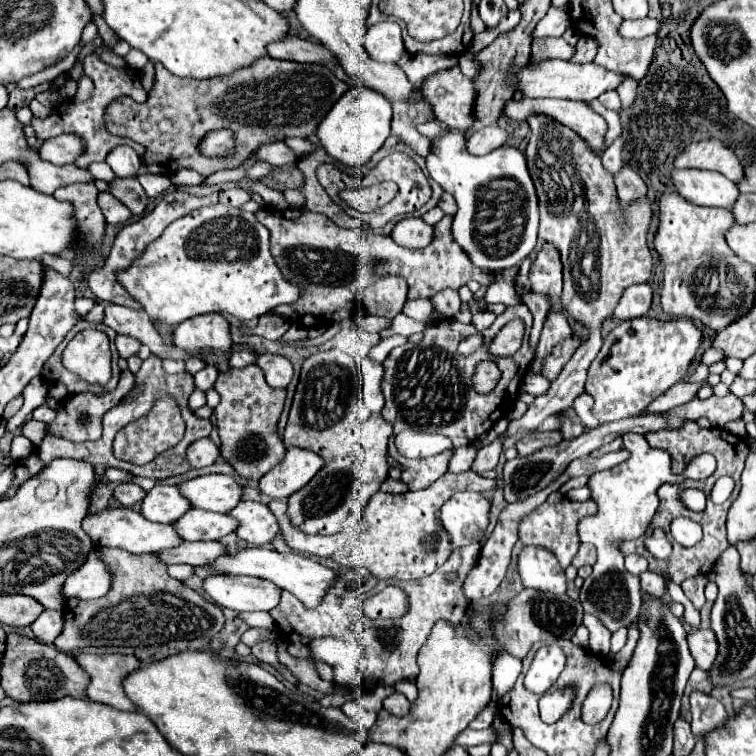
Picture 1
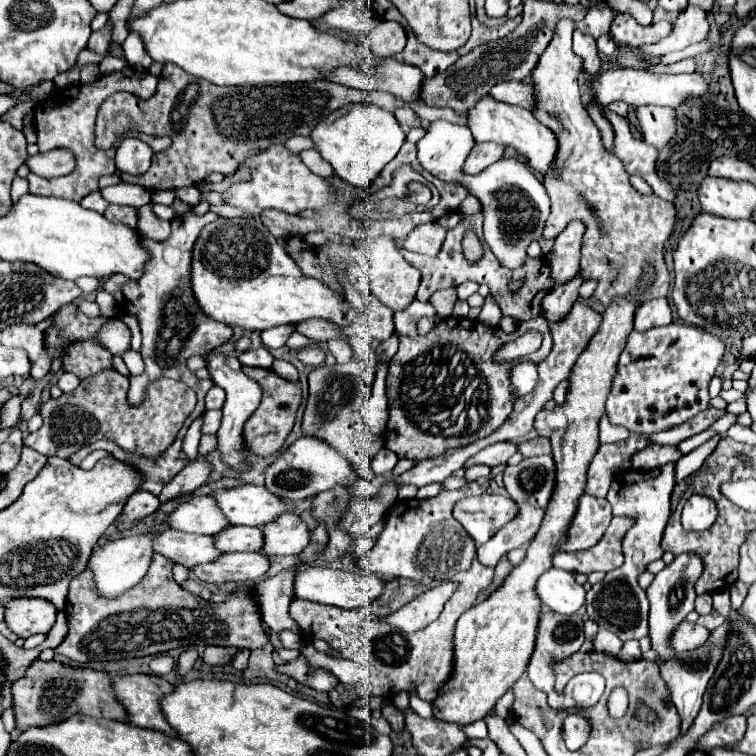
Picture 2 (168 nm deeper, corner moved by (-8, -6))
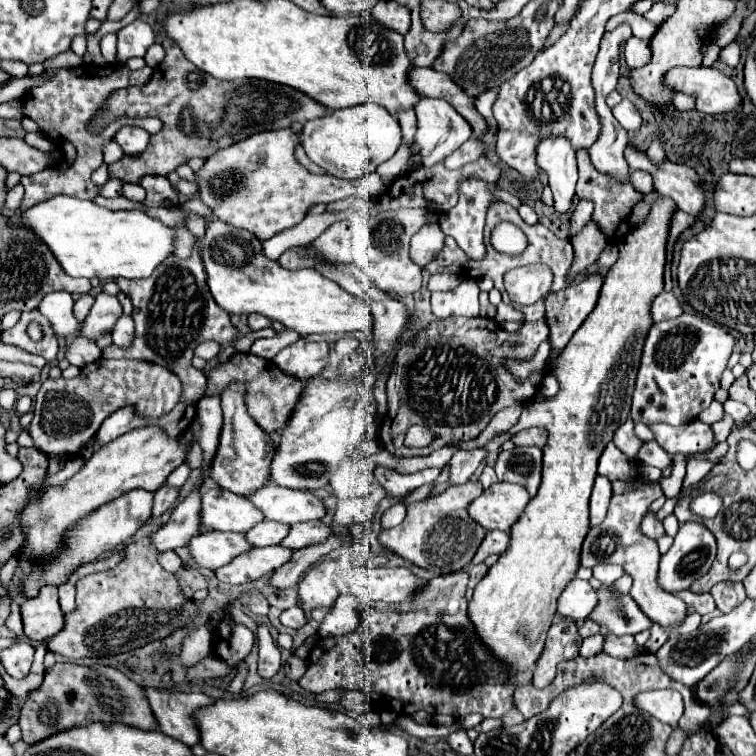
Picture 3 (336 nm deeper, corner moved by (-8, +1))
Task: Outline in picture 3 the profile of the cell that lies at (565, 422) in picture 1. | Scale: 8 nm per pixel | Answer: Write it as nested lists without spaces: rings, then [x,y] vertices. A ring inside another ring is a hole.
[[[658,197],[652,203],[646,219],[626,233],[626,237],[618,243],[618,261],[608,269],[604,277],[604,285],[600,289],[600,297],[596,309],[588,315],[588,321],[580,325],[580,329],[572,335],[572,341],[564,347],[562,355],[552,363],[552,373],[560,383],[560,391],[556,397],[524,405],[522,417],[518,423],[506,431],[516,434],[526,427],[544,427],[548,431],[548,441],[542,447],[544,467],[542,467],[542,483],[538,487],[536,497],[532,497],[518,517],[516,525],[510,527],[510,545],[500,555],[500,559],[488,569],[486,577],[476,585],[474,597],[470,601],[470,621],[476,625],[482,641],[496,651],[498,657],[510,665],[512,675],[522,673],[526,667],[534,665],[540,657],[546,641],[546,633],[552,625],[556,613],[556,601],[566,589],[566,585],[576,577],[580,567],[580,549],[582,541],[590,529],[588,519],[588,501],[596,477],[598,459],[604,447],[612,441],[614,431],[628,419],[632,393],[636,383],[636,373],[640,367],[642,347],[652,327],[652,301],[664,289],[664,265],[666,265],[666,243],[668,231],[672,223],[672,215],[676,211],[676,203],[670,197]]]

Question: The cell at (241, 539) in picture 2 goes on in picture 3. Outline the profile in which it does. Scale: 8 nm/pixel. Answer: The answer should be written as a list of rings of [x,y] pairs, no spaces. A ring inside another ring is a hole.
[[[262,521],[260,525],[252,527],[246,533],[246,537],[248,541],[252,541],[254,547],[268,547],[268,545],[278,545],[288,533],[290,533],[290,525],[276,521]]]

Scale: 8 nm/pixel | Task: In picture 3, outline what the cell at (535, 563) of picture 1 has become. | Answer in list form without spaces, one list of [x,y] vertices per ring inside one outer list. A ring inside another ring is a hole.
[[[572,579],[568,583],[568,589],[564,589],[558,601],[558,613],[572,621],[580,621],[588,619],[596,605],[598,605],[598,595],[590,587],[590,583],[582,579]]]

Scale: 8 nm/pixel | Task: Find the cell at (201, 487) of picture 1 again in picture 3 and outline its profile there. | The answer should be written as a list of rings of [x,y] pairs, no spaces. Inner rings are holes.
[[[268,483],[248,499],[264,513],[266,519],[288,525],[322,519],[326,515],[322,499],[304,489],[280,489],[278,485]]]

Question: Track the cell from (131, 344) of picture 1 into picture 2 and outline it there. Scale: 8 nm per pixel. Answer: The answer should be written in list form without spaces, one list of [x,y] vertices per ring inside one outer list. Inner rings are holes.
[[[112,318],[108,324],[104,324],[104,328],[98,334],[98,340],[114,354],[114,356],[122,356],[126,350],[130,350],[130,328],[118,320]]]

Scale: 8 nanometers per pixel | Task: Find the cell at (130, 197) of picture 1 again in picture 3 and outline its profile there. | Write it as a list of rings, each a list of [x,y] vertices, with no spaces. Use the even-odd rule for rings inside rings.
[[[176,227],[176,257],[180,257],[180,259],[188,259],[190,255],[192,255],[192,251],[194,251],[194,247],[196,247],[196,243],[194,243],[194,237],[192,237],[192,233],[190,231],[186,231],[186,229],[180,229],[180,227]]]

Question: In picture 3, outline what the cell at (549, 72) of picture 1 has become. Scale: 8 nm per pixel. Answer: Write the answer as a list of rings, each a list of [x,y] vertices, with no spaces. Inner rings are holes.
[[[676,67],[664,77],[668,87],[696,95],[696,109],[702,113],[730,113],[742,105],[736,83],[716,67]]]

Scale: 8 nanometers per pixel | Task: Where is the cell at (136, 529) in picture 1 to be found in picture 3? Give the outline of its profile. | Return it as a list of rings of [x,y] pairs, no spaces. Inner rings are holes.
[[[206,531],[194,537],[188,545],[194,561],[206,569],[220,569],[228,565],[234,557],[252,549],[244,533],[224,533],[224,531]]]

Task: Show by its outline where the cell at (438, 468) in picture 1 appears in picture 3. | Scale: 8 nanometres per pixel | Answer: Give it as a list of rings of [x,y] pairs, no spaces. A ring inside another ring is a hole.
[[[450,317],[434,321],[396,353],[390,379],[386,383],[388,415],[380,427],[380,441],[384,449],[402,459],[424,457],[450,441],[476,439],[500,409],[530,403],[540,391],[548,369],[534,371],[526,381],[518,381],[504,367],[504,359],[528,361],[534,357],[540,341],[544,339],[548,339],[546,321],[524,323],[516,333],[504,331],[496,325],[496,321],[486,317]],[[512,341],[520,341],[520,345],[516,349],[508,349]],[[418,423],[430,427],[438,439],[424,449],[408,449],[402,443],[404,435]]]

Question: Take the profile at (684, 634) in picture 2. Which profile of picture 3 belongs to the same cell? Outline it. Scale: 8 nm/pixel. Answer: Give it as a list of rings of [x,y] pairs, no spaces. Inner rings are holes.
[[[640,467],[636,469],[636,479],[638,483],[642,483],[642,487],[638,489],[630,489],[628,493],[622,493],[622,495],[614,495],[612,497],[612,503],[610,503],[610,509],[608,509],[608,515],[606,519],[592,527],[584,539],[584,547],[582,547],[582,565],[584,567],[594,567],[596,563],[604,561],[604,563],[618,563],[624,567],[624,571],[634,579],[634,585],[632,585],[632,599],[638,603],[638,607],[658,625],[664,625],[664,627],[672,627],[676,629],[686,613],[688,613],[688,607],[684,601],[680,601],[678,597],[666,593],[660,589],[658,585],[658,563],[660,563],[660,551],[658,551],[658,545],[654,539],[646,537],[642,531],[640,531],[640,523],[648,511],[648,505],[662,497],[662,489],[660,485],[654,485],[650,481],[646,481],[644,477],[640,477]]]

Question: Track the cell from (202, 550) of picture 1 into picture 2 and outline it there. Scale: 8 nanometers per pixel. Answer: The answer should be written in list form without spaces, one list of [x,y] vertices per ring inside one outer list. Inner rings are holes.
[[[224,552],[214,562],[196,564],[192,568],[192,572],[200,580],[214,582],[214,584],[222,584],[222,582],[228,582],[228,580],[234,580],[234,582],[256,582],[268,572],[268,558],[264,554],[260,554],[260,552]]]

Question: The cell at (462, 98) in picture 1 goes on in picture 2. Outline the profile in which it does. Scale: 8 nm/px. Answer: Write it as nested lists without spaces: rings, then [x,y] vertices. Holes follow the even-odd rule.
[[[486,94],[486,96],[482,96],[476,102],[474,108],[470,108],[466,112],[466,118],[468,118],[468,128],[470,128],[470,132],[472,132],[472,136],[474,136],[476,142],[492,140],[492,142],[510,146],[516,152],[520,152],[522,156],[526,156],[528,162],[530,162],[530,166],[534,170],[538,170],[540,174],[544,174],[550,168],[550,164],[554,160],[554,154],[556,154],[556,138],[552,136],[552,132],[548,128],[544,128],[532,116],[530,110],[524,110],[520,106],[514,106],[514,104],[498,102],[490,94]]]

